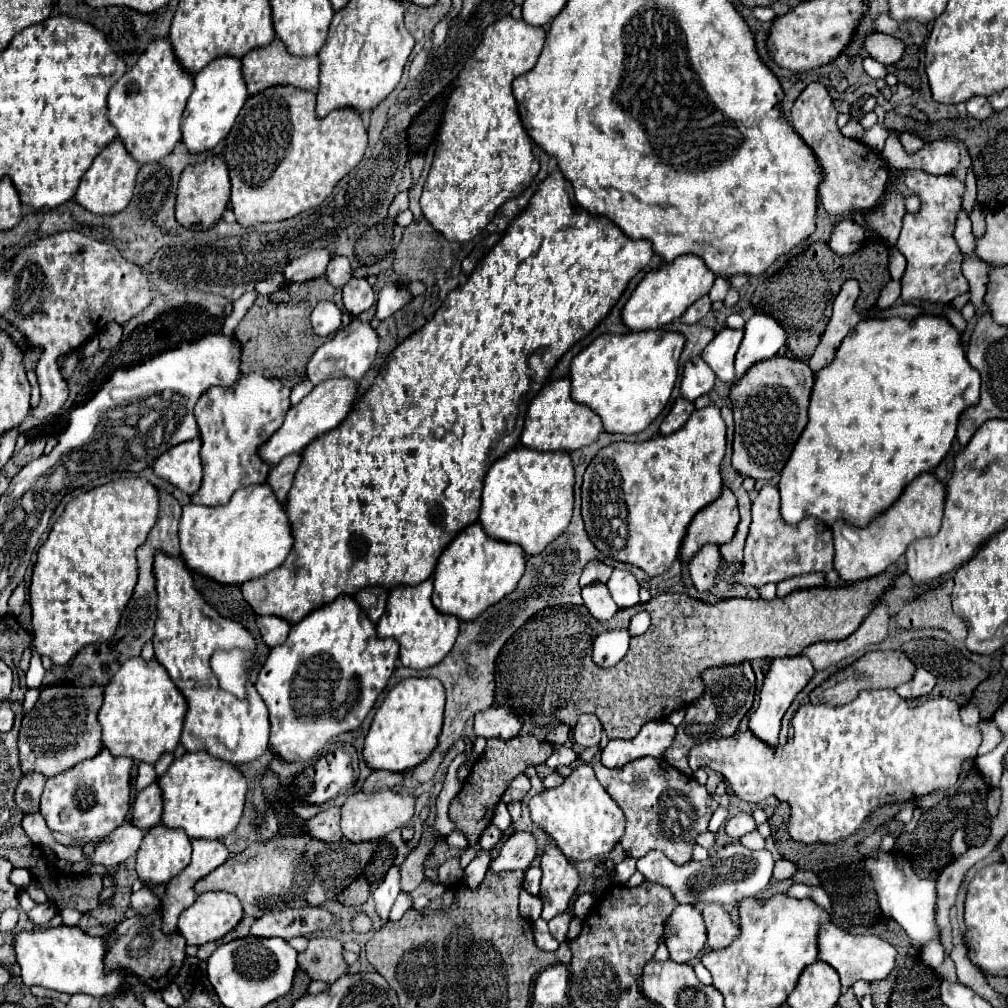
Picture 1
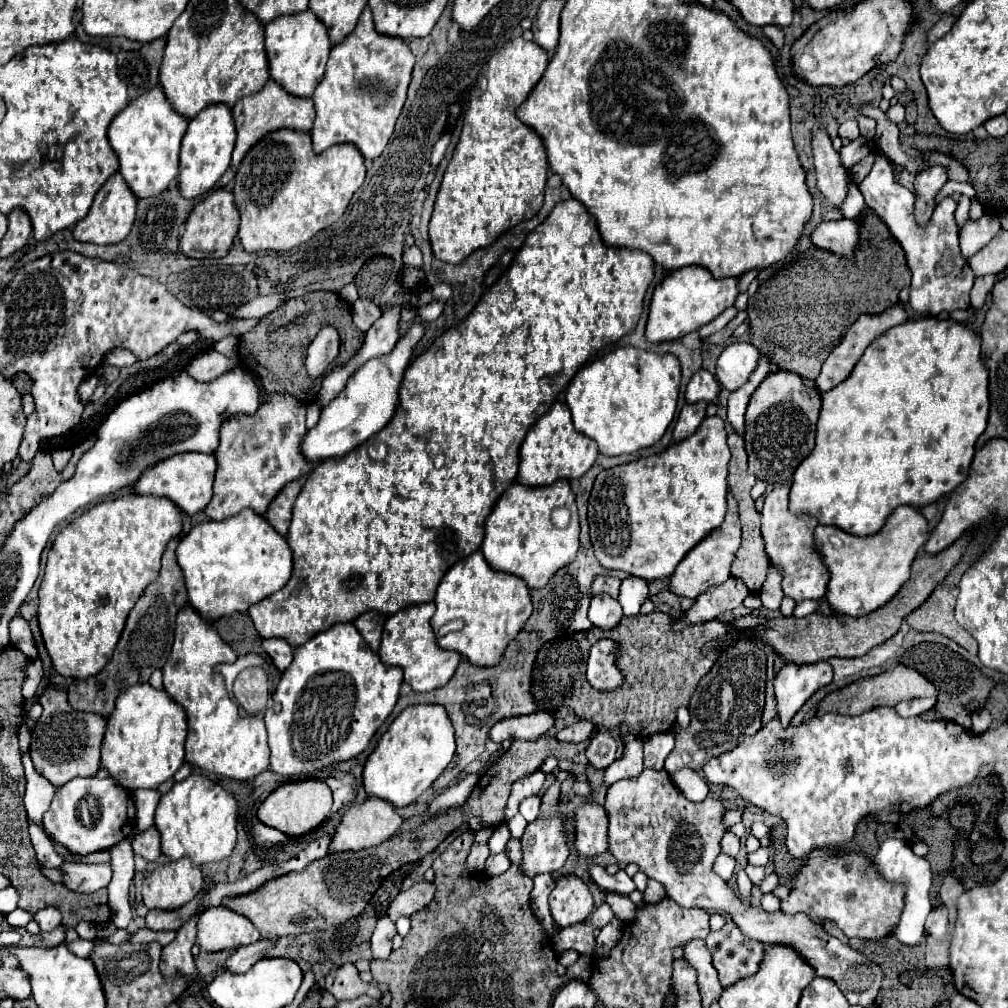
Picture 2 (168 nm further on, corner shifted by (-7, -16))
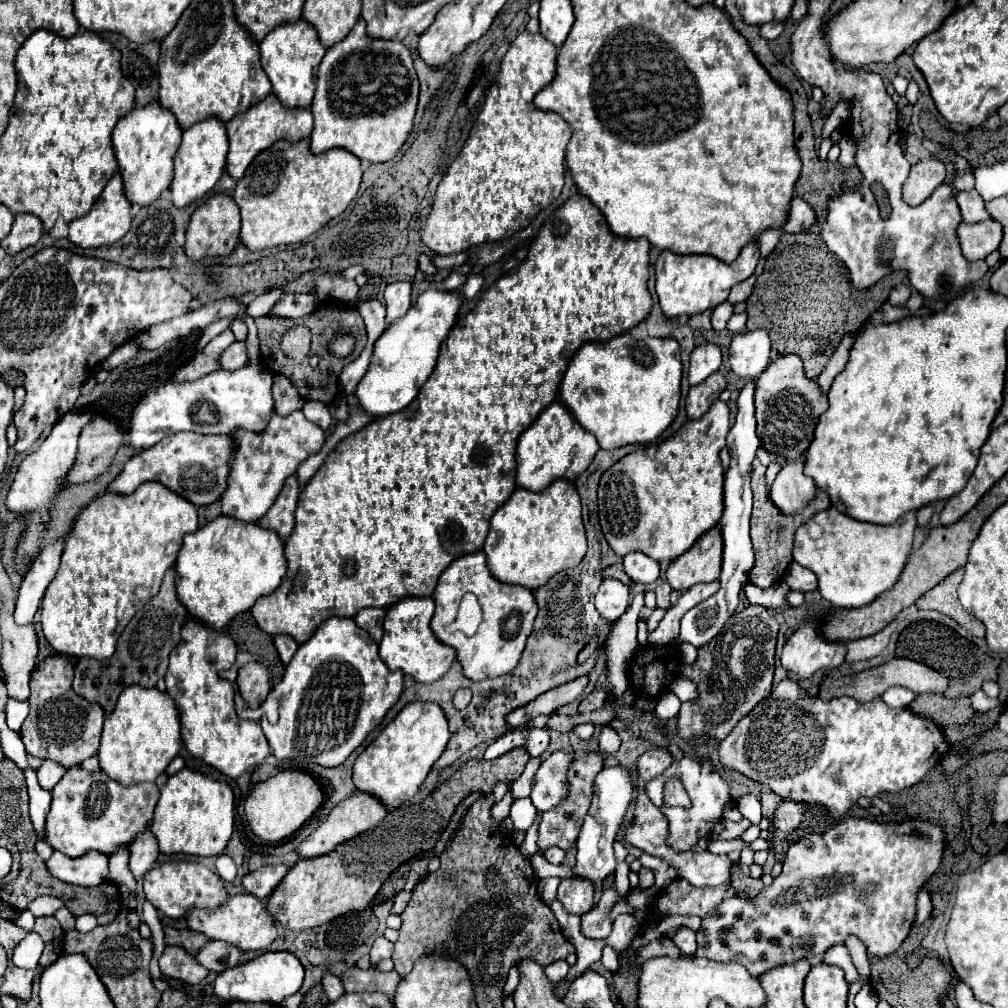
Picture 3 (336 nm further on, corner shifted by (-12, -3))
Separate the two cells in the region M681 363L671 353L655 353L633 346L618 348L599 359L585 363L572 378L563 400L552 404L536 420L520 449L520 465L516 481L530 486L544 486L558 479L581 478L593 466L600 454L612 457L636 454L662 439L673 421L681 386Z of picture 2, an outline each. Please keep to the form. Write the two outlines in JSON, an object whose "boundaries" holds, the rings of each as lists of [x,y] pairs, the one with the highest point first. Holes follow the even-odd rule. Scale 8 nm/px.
{"boundaries":[[[[627,345],[585,363],[568,384],[563,400],[570,408],[575,429],[595,440],[600,454],[608,457],[636,454],[642,448],[659,442],[673,421],[681,386],[681,371],[679,359],[671,353],[655,353]]],[[[558,400],[536,420],[520,449],[520,465],[516,481],[530,486],[544,486],[558,479],[581,478],[600,455],[598,444],[575,429],[570,408]]]]}

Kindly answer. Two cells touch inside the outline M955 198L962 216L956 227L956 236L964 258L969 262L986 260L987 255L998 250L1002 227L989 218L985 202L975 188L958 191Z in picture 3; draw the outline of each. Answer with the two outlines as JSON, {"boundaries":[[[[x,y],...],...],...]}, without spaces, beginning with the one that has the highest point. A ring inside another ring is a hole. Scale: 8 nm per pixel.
{"boundaries":[[[[975,188],[970,191],[958,191],[955,198],[960,207],[962,221],[979,223],[988,220],[989,215],[985,210],[985,202]]],[[[992,218],[979,223],[961,221],[956,227],[960,249],[969,262],[986,260],[987,255],[998,250],[1002,233],[1001,225]]]]}

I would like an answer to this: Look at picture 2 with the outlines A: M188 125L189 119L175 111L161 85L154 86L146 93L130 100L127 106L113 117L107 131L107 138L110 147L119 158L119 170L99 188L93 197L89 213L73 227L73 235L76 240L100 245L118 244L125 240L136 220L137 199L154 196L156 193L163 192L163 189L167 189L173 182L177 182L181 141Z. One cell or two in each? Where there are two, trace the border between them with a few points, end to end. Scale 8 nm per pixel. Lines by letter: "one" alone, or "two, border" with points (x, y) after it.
A: two, border (118, 170), (130, 190), (138, 198)

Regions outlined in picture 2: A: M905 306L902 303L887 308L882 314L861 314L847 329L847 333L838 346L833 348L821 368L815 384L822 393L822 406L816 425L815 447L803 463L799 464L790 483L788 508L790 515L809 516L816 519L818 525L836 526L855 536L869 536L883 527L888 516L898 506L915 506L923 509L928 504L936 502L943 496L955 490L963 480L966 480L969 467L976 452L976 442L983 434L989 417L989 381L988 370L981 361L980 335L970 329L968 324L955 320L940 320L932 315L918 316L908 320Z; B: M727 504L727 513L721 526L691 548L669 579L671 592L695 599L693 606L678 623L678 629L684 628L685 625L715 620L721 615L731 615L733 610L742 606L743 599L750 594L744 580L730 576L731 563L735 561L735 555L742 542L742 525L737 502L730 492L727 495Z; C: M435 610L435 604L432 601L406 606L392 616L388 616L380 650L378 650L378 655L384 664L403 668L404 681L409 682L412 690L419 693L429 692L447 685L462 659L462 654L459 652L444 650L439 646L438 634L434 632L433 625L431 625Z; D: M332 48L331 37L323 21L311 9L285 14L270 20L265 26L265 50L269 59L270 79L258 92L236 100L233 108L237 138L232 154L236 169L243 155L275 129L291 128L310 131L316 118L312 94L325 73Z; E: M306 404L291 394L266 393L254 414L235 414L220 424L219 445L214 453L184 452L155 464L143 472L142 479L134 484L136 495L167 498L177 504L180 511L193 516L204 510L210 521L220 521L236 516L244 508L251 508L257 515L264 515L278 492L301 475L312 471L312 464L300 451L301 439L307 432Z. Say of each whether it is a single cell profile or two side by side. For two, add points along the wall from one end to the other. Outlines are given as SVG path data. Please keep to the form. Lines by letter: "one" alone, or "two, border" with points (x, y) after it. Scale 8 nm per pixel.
A: two, border (908, 320), (889, 327), (875, 337), (862, 351), (848, 376), (822, 393)
B: two, border (730, 576), (721, 583), (703, 591), (696, 599)
C: one
D: two, border (270, 79), (274, 79), (294, 95), (311, 97)
E: two, border (214, 453), (216, 469), (211, 487), (212, 497), (204, 509)

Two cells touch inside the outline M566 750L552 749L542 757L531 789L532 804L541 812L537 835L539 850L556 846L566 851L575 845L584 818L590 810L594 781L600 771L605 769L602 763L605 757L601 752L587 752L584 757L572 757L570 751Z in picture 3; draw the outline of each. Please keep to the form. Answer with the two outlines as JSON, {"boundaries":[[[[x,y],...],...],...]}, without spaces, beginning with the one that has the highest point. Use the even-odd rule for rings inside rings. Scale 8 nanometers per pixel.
{"boundaries":[[[[552,749],[542,757],[530,794],[538,812],[545,813],[561,806],[568,797],[568,775],[576,757],[566,750]]],[[[587,752],[583,756],[576,757],[572,763],[570,773],[568,775],[569,792],[568,797],[563,801],[561,806],[555,809],[541,813],[541,823],[538,830],[538,848],[539,850],[547,849],[551,846],[559,847],[563,850],[569,850],[578,838],[580,828],[584,823],[584,818],[590,810],[593,797],[593,786],[596,776],[602,771],[605,757],[601,752]]]]}

